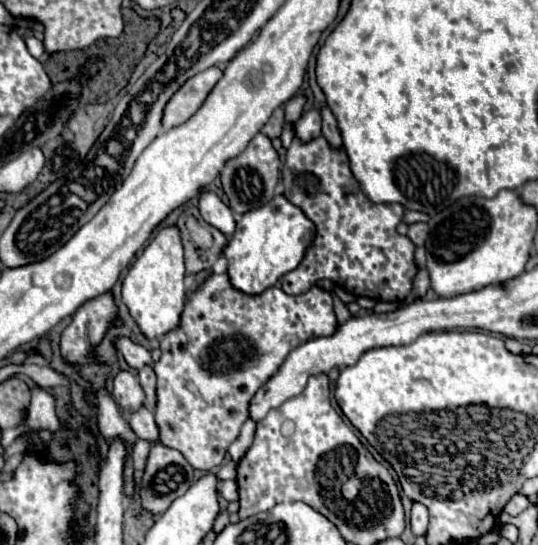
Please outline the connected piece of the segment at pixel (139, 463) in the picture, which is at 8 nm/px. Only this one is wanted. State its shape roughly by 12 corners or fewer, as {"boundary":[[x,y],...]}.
{"boundary":[[137,440],[133,448],[133,466],[143,470],[149,456],[149,442]]}

